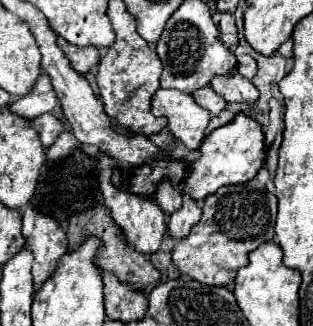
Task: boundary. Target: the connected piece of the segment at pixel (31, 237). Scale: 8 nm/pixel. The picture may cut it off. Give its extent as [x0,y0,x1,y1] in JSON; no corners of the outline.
[22,204,68,286]

